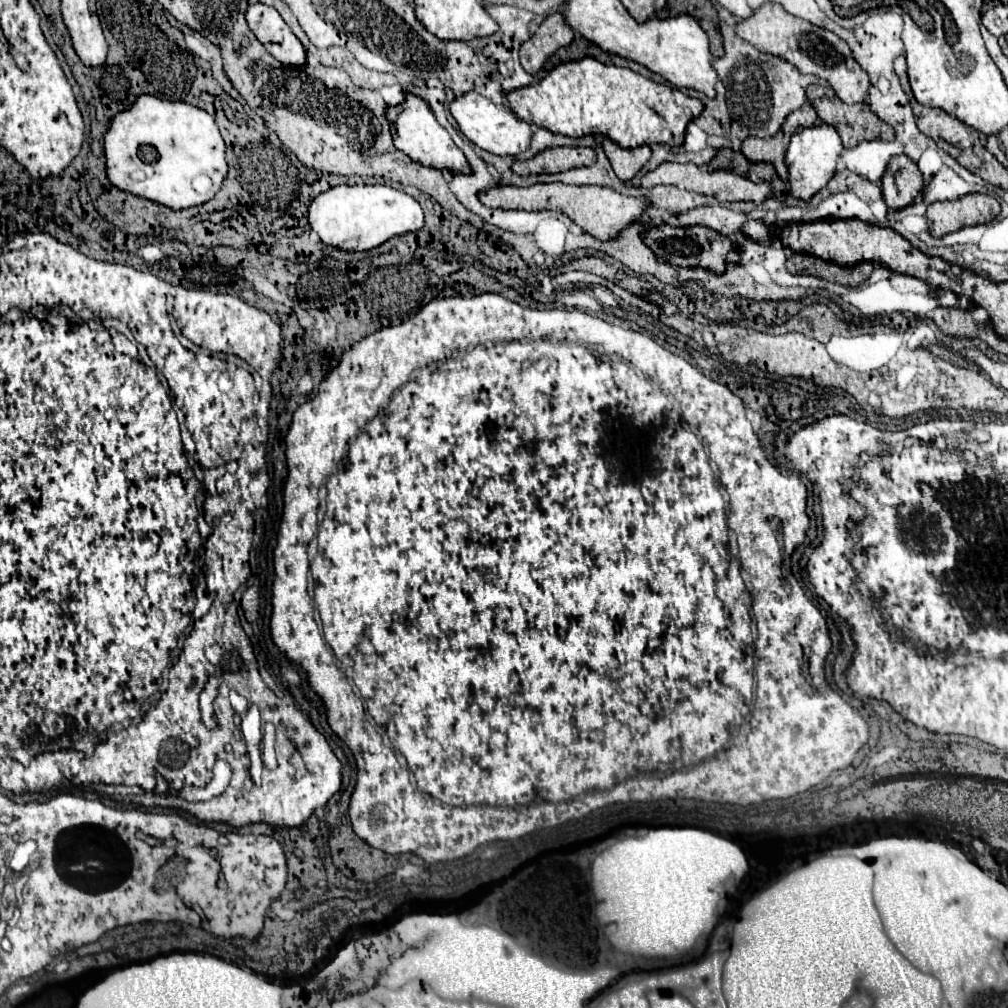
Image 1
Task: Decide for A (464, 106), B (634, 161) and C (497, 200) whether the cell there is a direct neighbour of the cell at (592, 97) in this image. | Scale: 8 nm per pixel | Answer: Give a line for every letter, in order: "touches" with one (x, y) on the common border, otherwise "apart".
A: touches (517, 116)
B: touches (623, 146)
C: apart

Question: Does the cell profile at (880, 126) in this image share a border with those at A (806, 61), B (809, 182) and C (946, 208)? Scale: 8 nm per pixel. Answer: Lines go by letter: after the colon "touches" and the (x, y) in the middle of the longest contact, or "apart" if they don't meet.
A: touches (840, 98)
B: touches (837, 131)
C: apart

